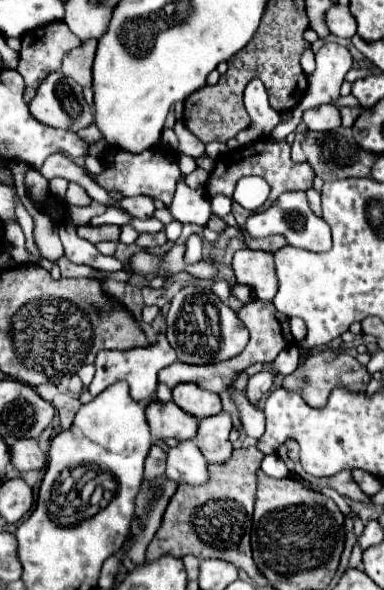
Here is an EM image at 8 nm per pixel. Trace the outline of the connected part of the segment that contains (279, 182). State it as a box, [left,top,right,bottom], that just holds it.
[206,139,315,211]

